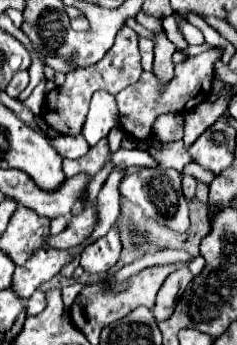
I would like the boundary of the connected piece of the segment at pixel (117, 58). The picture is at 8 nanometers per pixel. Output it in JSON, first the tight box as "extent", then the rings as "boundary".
{"extent":[44,27,142,135],"boundary":[[[122,27],[120,33],[116,35],[116,41],[112,45],[112,49],[104,55],[104,59],[100,59],[96,65],[88,65],[88,67],[76,67],[72,71],[68,71],[66,75],[66,83],[54,91],[50,91],[46,95],[46,111],[44,111],[44,119],[50,127],[54,127],[56,131],[64,133],[64,135],[78,135],[82,129],[82,123],[86,119],[88,113],[88,105],[90,99],[94,95],[94,91],[98,89],[106,89],[112,95],[120,93],[122,89],[134,85],[140,81],[142,75],[142,65],[140,65],[140,49],[138,49],[138,33],[130,27]]]}

